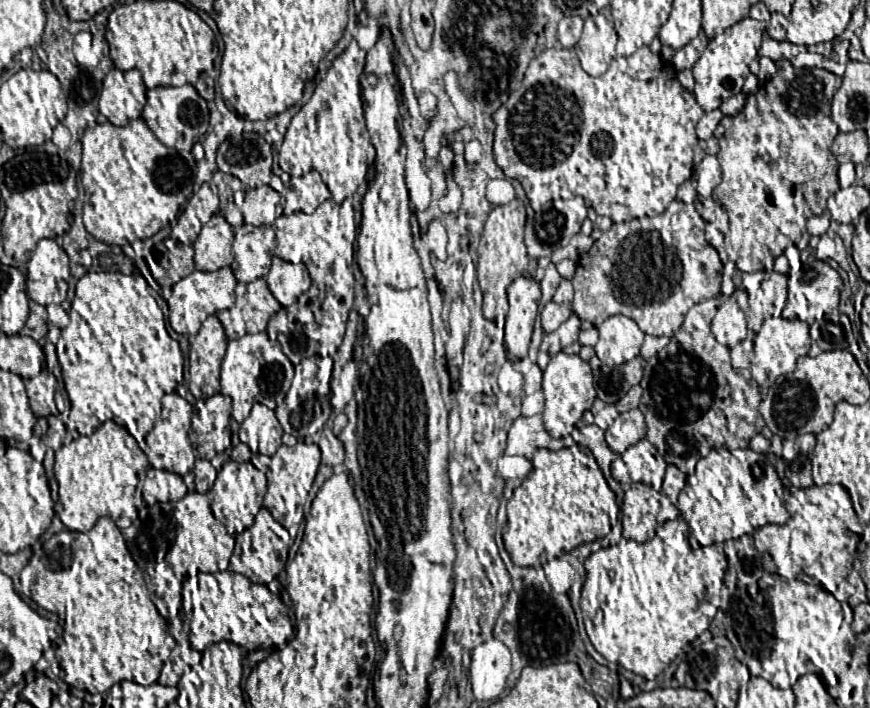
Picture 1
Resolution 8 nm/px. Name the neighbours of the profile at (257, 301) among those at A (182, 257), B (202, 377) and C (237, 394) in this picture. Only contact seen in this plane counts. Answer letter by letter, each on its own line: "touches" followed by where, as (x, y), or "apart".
A: apart
B: touches (222, 327)
C: touches (246, 333)

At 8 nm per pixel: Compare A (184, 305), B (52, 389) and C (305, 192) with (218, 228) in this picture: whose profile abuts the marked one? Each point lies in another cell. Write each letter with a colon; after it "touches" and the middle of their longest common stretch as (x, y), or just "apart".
A: touches (212, 270)
B: apart
C: apart

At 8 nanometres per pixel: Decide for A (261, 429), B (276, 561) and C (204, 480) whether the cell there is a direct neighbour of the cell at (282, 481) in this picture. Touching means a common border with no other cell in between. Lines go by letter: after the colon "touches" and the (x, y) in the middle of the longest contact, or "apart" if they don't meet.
A: touches (271, 455)
B: touches (275, 518)
C: apart

